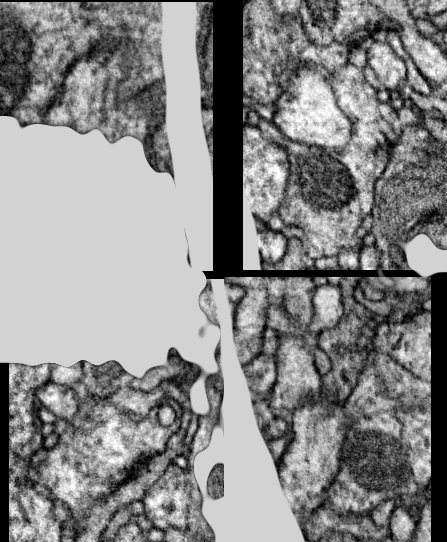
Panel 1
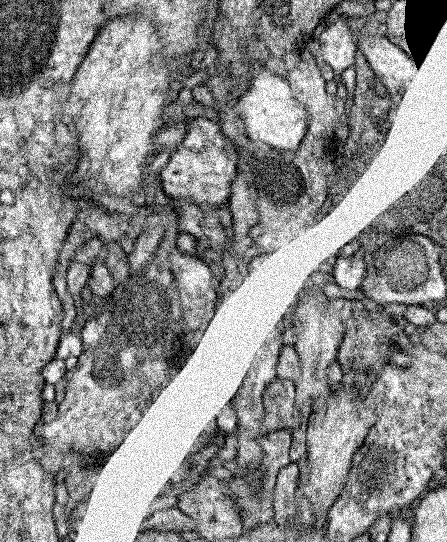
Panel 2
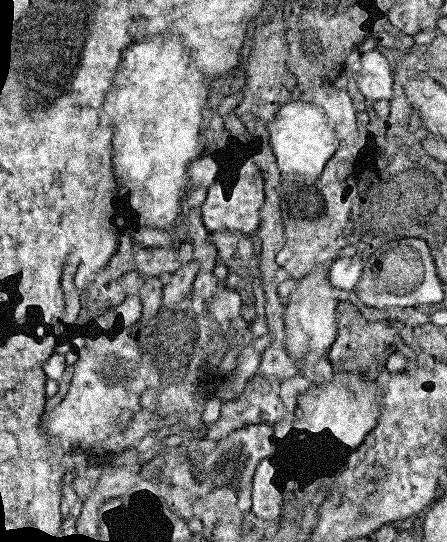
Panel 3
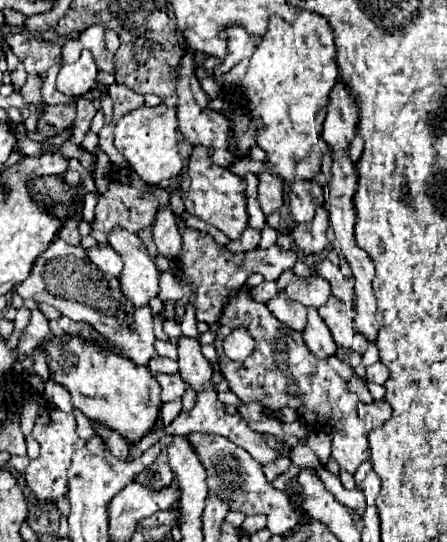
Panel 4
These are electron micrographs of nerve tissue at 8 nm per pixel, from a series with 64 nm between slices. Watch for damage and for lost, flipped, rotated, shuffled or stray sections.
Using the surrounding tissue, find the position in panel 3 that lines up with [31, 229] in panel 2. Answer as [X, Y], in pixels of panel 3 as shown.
[47, 235]

